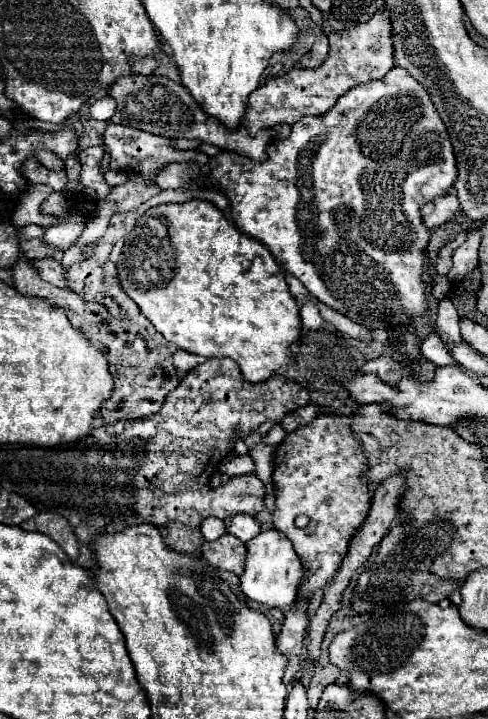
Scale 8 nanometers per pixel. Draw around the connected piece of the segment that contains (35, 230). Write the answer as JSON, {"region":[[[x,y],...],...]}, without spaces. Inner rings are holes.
{"region":[[[30,224],[30,226],[24,226],[18,230],[18,244],[20,248],[24,250],[24,256],[30,260],[34,258],[40,258],[40,256],[54,256],[54,258],[60,258],[62,252],[54,250],[50,252],[48,246],[42,242],[42,232],[44,228],[42,226],[36,226],[36,224]]]}

